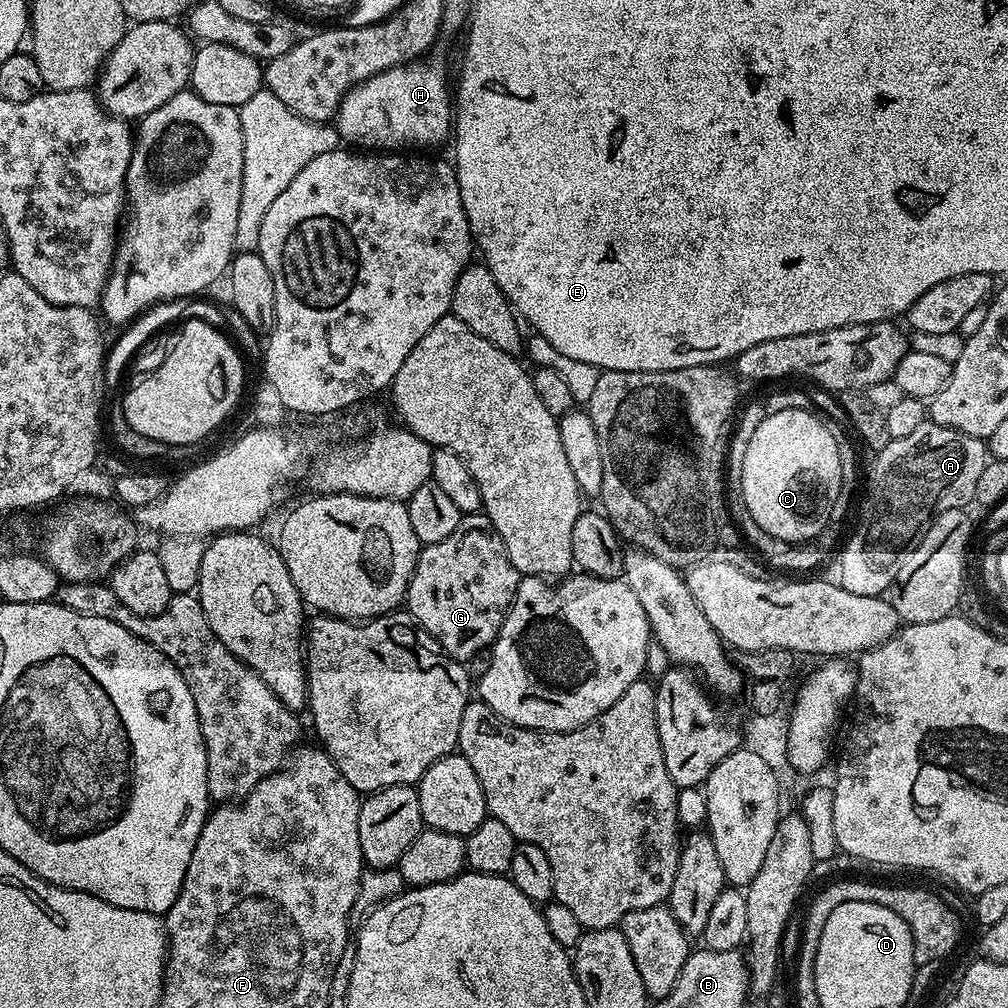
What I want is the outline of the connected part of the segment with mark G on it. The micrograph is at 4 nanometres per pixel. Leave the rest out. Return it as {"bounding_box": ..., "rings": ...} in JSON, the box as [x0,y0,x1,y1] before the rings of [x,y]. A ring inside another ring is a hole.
{"bounding_box":[406,514,521,662],"rings":[[[464,514],[450,538],[421,547],[416,569],[410,578],[406,611],[453,660],[467,662],[495,641],[500,627],[504,625],[504,615],[512,607],[512,599],[516,597],[516,587],[521,579],[521,573],[510,562],[506,546],[494,530],[490,518],[483,514]]]}

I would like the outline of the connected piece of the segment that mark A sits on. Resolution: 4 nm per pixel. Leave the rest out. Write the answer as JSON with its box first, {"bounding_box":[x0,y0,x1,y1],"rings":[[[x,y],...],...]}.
{"bounding_box":[838,422,986,596],"rings":[[[926,422],[914,434],[906,434],[906,438],[889,440],[881,452],[875,453],[874,459],[868,472],[868,493],[860,508],[860,525],[840,556],[838,580],[846,588],[870,590],[873,596],[884,596],[895,584],[902,562],[922,542],[929,524],[946,510],[964,508],[975,501],[978,477],[986,463],[986,444],[981,437]]]}

